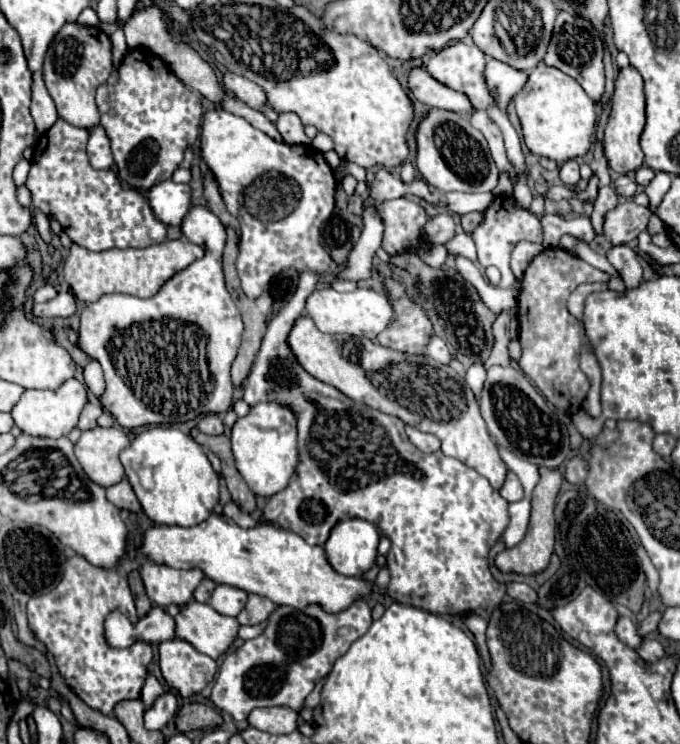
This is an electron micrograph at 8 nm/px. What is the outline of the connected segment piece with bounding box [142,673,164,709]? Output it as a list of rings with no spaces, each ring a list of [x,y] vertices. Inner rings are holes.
[[[150,673],[148,677],[150,677],[150,679],[146,679],[146,685],[144,685],[144,689],[142,689],[142,703],[144,703],[146,709],[150,709],[150,707],[154,705],[154,701],[164,693],[162,685],[158,683],[158,679],[156,679],[152,673]]]

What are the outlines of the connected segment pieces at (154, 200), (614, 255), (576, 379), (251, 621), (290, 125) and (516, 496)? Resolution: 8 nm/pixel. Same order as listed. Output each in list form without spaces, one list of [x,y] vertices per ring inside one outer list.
[[[166,179],[162,183],[156,183],[148,193],[148,203],[154,213],[154,217],[164,225],[180,225],[184,215],[188,213],[192,205],[192,191],[190,185],[174,183],[172,179]]]
[[[612,247],[606,257],[614,265],[614,269],[624,277],[626,289],[634,289],[640,285],[642,267],[640,267],[638,255],[630,247]]]
[[[544,249],[536,255],[524,271],[522,291],[518,295],[518,321],[520,321],[520,345],[522,359],[520,369],[534,381],[544,393],[550,405],[568,415],[576,413],[590,389],[590,379],[580,371],[580,323],[566,309],[568,295],[580,283],[610,281],[610,275],[588,265],[580,257],[564,249]]]
[[[248,595],[248,603],[236,619],[238,619],[240,625],[258,625],[260,621],[266,619],[266,609],[268,609],[268,615],[270,615],[270,611],[274,611],[274,607],[276,607],[276,603],[272,603],[266,597]]]
[[[280,113],[276,127],[288,145],[310,145],[310,139],[304,133],[304,125],[296,113]]]
[[[508,471],[508,475],[506,475],[506,481],[504,481],[504,485],[502,485],[502,489],[498,491],[508,503],[514,503],[514,501],[520,501],[522,497],[524,497],[524,489],[522,489],[522,483],[520,483],[520,479],[512,473],[512,471]]]

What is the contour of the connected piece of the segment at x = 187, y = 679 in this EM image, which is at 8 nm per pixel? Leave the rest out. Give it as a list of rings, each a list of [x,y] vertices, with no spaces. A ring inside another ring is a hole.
[[[170,639],[170,641],[160,643],[160,669],[168,687],[174,693],[178,693],[180,697],[190,697],[194,693],[200,693],[214,679],[216,661],[210,659],[208,655],[198,653],[190,643],[182,639]]]

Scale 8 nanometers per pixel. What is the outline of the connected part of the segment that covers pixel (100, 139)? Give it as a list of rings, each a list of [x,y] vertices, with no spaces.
[[[94,127],[88,139],[88,159],[94,169],[110,169],[114,165],[114,157],[110,151],[110,139],[104,127]]]

